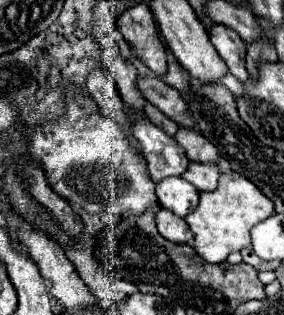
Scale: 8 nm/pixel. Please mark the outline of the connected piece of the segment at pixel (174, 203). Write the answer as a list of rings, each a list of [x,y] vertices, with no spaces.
[[[164,178],[156,184],[156,196],[162,208],[176,216],[188,216],[198,204],[198,190],[192,188],[184,178]]]

